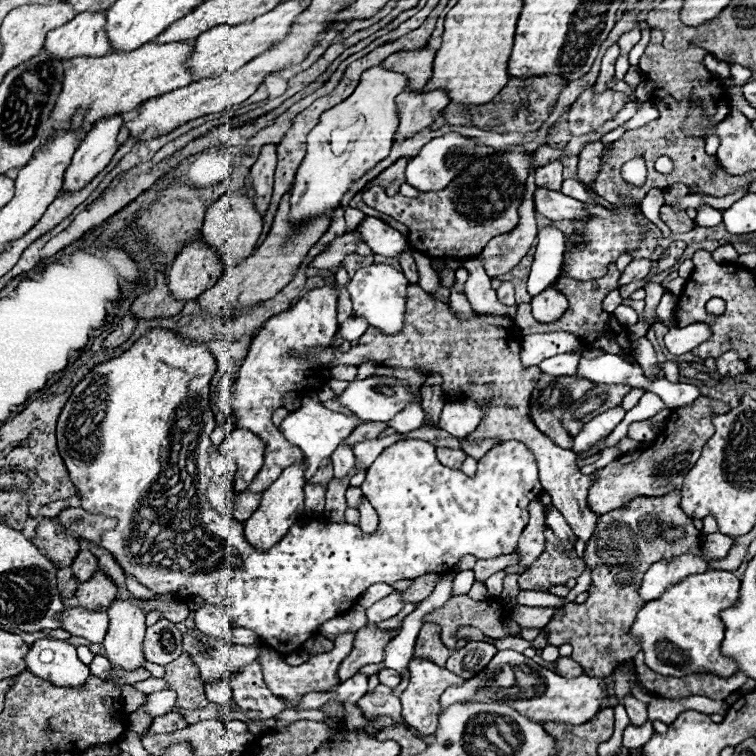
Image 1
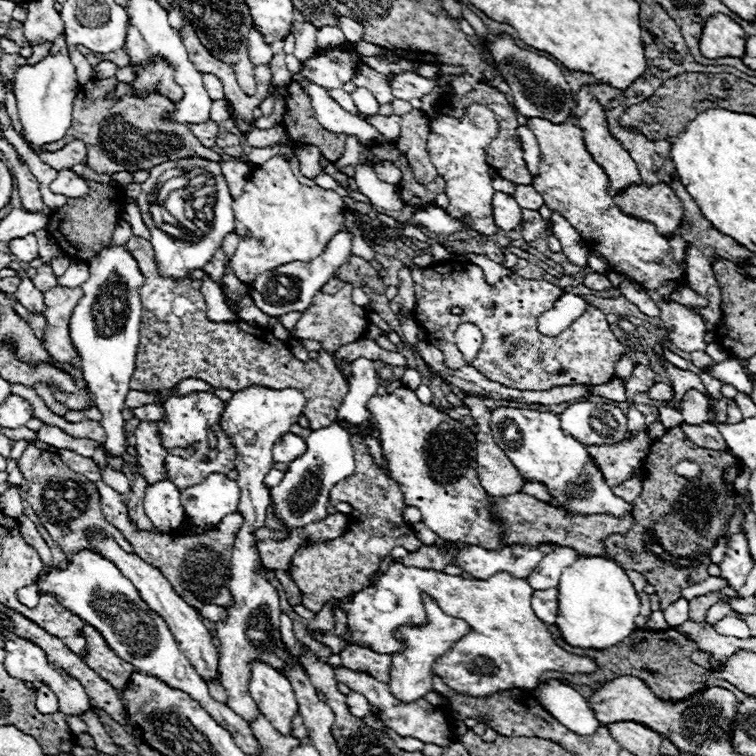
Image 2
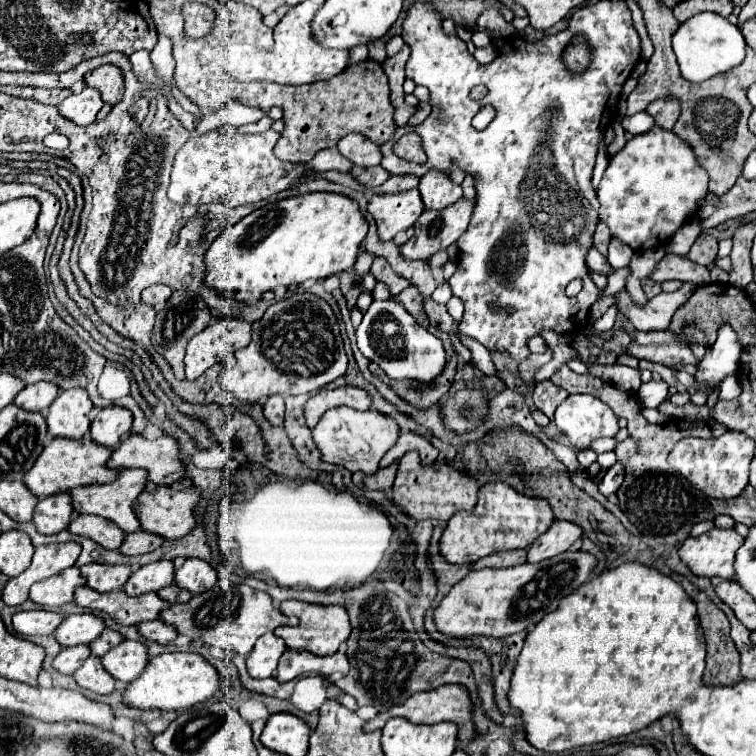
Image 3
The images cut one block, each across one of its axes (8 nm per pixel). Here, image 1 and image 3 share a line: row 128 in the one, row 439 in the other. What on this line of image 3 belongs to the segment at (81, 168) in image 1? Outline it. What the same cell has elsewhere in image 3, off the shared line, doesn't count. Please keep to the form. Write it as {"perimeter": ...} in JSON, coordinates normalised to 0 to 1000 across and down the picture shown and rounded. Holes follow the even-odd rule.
{"perimeter":[[[146,537],[124,550],[119,561],[119,579],[132,590],[153,593],[159,587],[159,579],[172,571],[172,563],[175,548],[167,540]]]}

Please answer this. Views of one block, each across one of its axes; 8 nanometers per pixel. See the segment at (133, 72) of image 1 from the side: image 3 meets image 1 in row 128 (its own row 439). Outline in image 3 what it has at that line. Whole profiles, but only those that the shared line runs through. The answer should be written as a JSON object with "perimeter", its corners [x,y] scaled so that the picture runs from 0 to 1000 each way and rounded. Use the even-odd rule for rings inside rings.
{"perimeter":[[[116,577],[108,582],[90,582],[90,579],[71,579],[50,603],[48,614],[34,624],[32,640],[34,646],[56,659],[69,656],[79,651],[90,651],[101,643],[116,643],[116,640],[146,640],[151,630],[156,630],[156,622],[140,622],[140,606],[146,606],[146,595],[138,590],[130,593],[127,585],[119,585]]]}

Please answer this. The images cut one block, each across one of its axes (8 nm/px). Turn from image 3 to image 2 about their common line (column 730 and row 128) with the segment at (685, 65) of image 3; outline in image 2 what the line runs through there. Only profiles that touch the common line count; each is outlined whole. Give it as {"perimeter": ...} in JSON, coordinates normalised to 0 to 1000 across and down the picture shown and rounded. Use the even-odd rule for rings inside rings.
{"perimeter":[[[85,48],[74,53],[71,66],[74,69],[69,74],[61,74],[56,82],[45,87],[29,87],[19,98],[24,156],[29,161],[34,188],[42,190],[45,198],[53,198],[50,193],[58,188],[71,188],[82,183],[95,164],[95,140],[103,124],[103,106],[101,106],[101,93],[90,74]]]}

